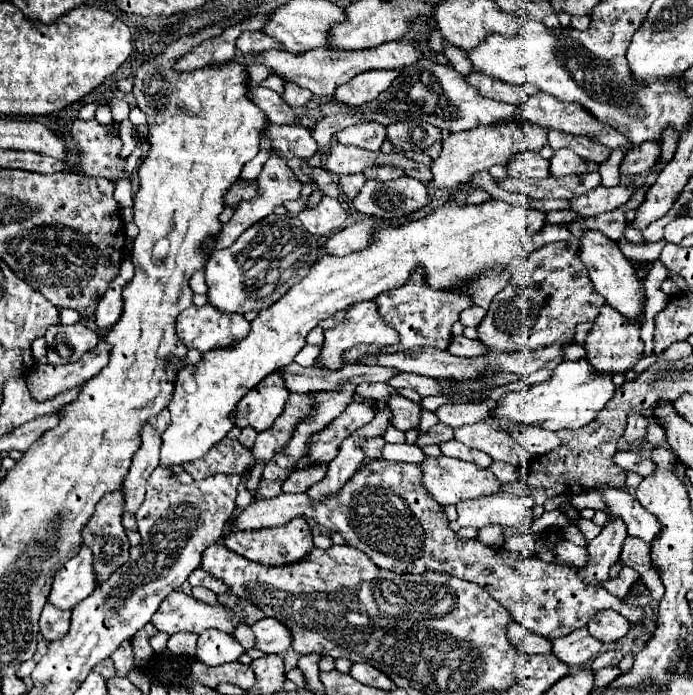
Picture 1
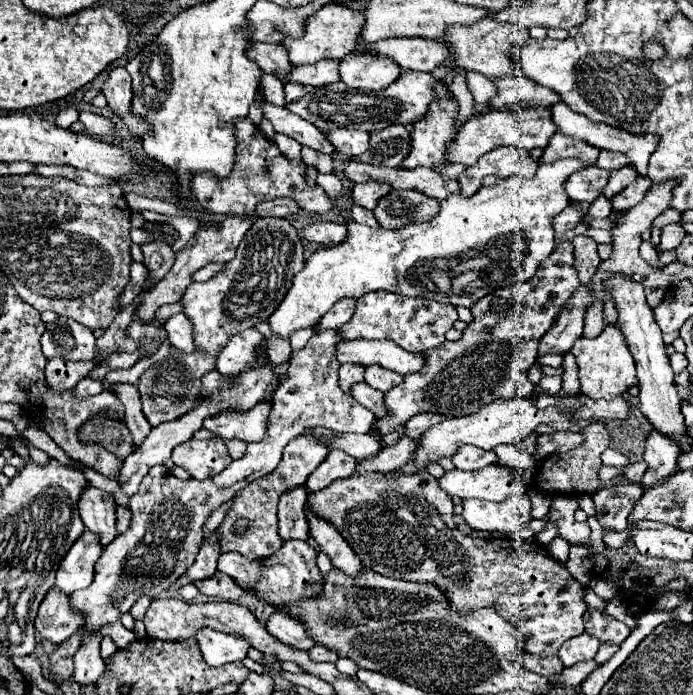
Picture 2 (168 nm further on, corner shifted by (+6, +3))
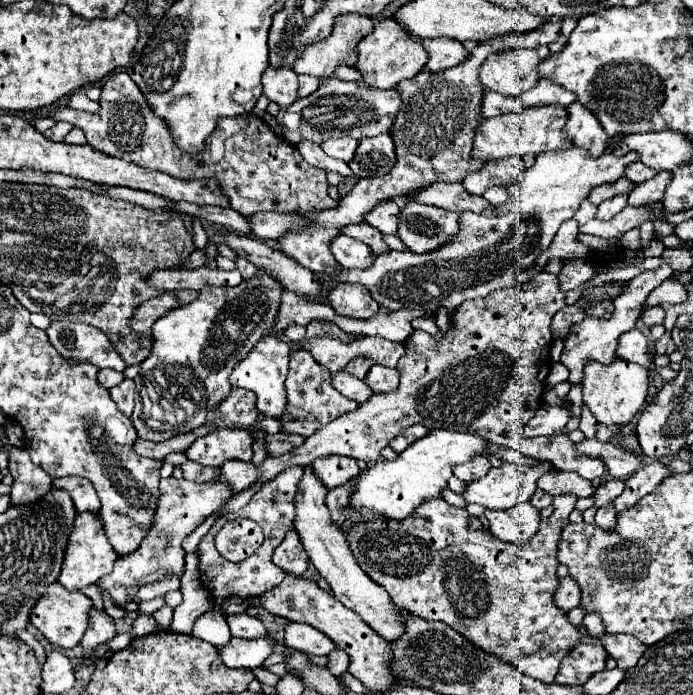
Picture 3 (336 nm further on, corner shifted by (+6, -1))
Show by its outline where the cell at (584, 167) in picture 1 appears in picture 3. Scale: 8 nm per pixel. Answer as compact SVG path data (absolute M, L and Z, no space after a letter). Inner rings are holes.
M574 102L568 106L568 122L562 130L564 130L564 136L572 138L574 146L586 148L592 156L600 156L606 148L608 134L602 130L594 114L582 108L580 102Z

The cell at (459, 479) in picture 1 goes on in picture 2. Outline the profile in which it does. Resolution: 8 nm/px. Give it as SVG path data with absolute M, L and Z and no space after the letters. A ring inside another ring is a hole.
M490 464L478 472L452 470L438 482L454 498L482 498L492 502L504 502L512 494L526 492L524 482L518 478L520 468L502 464Z

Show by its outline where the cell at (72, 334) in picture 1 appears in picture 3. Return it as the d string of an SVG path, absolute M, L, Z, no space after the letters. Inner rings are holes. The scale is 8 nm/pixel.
M52 322L46 334L50 338L50 344L64 360L74 360L74 362L88 360L98 368L114 368L118 372L126 368L126 364L114 352L104 332L90 324Z

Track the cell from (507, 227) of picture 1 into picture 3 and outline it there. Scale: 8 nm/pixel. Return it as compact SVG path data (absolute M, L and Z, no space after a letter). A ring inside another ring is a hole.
M568 148L568 150L550 150L542 152L536 156L534 166L526 168L522 176L518 178L518 184L510 184L508 192L510 198L506 204L500 206L490 206L486 212L474 214L474 212L460 212L460 222L458 222L458 234L450 236L446 244L438 246L436 250L424 252L424 254L414 254L410 250L388 250L382 254L374 254L374 260L370 268L364 270L346 270L338 268L332 276L328 276L322 282L324 290L336 288L336 284L364 284L372 298L386 310L400 310L400 308L422 308L428 312L436 312L440 306L448 310L456 310L464 300L472 298L484 298L494 290L502 290L508 286L518 286L516 276L520 272L526 272L534 266L536 258L550 246L554 234L558 232L560 224L572 218L572 214L578 210L580 202L586 200L588 192L604 182L614 182L624 176L626 164L638 160L634 152L626 154L624 158L616 158L610 150L604 150L602 156L592 158L584 148Z

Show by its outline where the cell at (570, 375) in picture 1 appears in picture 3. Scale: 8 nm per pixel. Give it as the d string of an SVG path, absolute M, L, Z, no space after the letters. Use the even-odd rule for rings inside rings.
M446 428L430 430L428 436L410 444L410 448L406 448L396 460L380 460L368 466L368 470L358 478L356 492L350 498L350 506L354 506L360 514L352 514L342 528L346 530L362 518L376 518L376 514L396 520L410 516L422 500L440 496L442 488L448 486L448 478L452 477L452 468L456 464L486 454L486 448L490 446L492 444L488 440L482 440L482 436L478 436L476 432L450 432Z

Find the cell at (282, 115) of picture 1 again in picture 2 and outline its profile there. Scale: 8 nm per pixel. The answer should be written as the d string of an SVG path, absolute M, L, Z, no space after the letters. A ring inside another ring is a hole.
M264 102L262 108L264 108L264 118L268 118L272 122L276 132L282 132L282 134L294 138L302 146L308 146L316 152L322 152L328 156L334 154L332 144L326 140L326 136L318 128L314 128L314 124L302 120L300 116L294 116L292 112L286 112L286 108L278 108L268 102Z

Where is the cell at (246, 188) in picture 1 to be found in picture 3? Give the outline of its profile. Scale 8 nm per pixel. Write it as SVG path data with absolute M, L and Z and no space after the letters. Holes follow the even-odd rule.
M116 72L106 80L106 84L102 86L100 106L102 108L96 114L60 108L52 114L52 118L82 128L90 146L122 160L140 164L150 170L160 170L176 178L218 180L218 184L222 184L222 192L226 192L226 198L230 200L230 208L244 216L256 214L260 210L304 214L322 212L338 206L338 200L332 200L326 192L326 172L306 164L296 146L280 140L270 130L270 126L254 114L220 118L206 140L206 150L192 156L180 152L180 148L174 146L168 126L154 116L142 92L126 72Z

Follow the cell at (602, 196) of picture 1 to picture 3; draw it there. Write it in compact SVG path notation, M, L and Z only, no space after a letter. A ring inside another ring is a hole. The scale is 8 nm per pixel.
M662 170L654 178L642 182L642 184L636 184L628 196L628 204L630 206L642 206L642 204L650 204L650 202L660 202L670 176L672 176L670 172Z

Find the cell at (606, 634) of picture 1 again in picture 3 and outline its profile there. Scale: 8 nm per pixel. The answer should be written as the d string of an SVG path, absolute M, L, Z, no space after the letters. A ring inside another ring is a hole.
M618 634L618 636L600 636L600 638L592 638L588 636L588 640L598 642L606 648L608 656L612 656L618 664L618 668L626 670L636 666L638 658L644 654L646 646L640 640L634 640L634 636L626 636L626 634Z

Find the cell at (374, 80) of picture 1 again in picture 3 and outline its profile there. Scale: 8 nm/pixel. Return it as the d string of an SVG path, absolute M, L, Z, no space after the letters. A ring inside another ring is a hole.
M392 18L380 20L374 28L372 34L368 34L364 40L360 40L358 44L358 62L356 62L356 70L362 74L362 82L368 88L378 88L378 90L390 90L396 88L400 80L404 78L412 78L418 74L418 70L424 68L426 64L426 50L422 48L422 44L418 44L420 40L410 36L404 28L400 28L400 24L394 24Z

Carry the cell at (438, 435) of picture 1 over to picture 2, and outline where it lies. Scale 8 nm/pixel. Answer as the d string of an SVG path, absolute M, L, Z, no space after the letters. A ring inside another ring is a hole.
M406 436L400 438L398 444L394 446L386 446L382 448L374 458L366 458L362 460L354 474L368 474L368 472L392 472L396 468L400 468L418 448L418 442L414 440L406 440Z

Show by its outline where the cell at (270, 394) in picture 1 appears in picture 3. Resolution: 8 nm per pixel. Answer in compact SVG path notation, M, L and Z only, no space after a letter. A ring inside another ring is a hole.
M218 428L198 438L188 450L188 460L204 466L222 466L226 460L250 460L254 436L244 428Z

